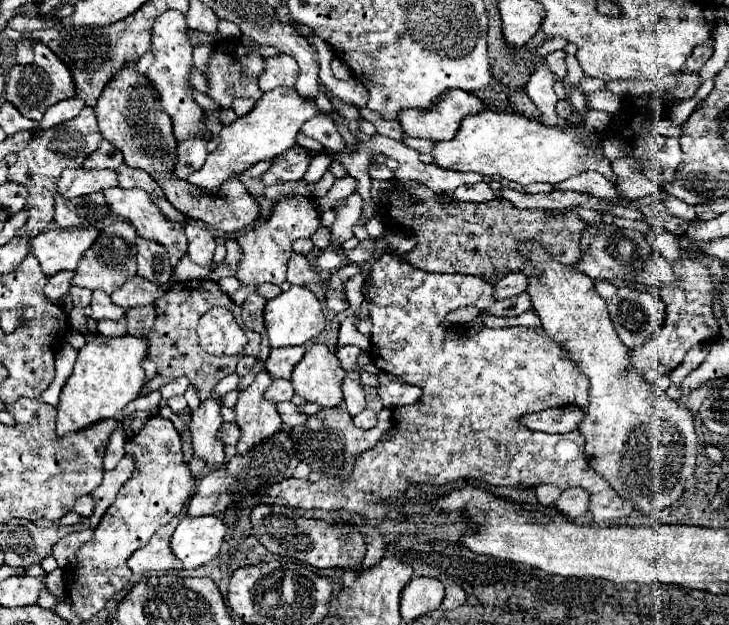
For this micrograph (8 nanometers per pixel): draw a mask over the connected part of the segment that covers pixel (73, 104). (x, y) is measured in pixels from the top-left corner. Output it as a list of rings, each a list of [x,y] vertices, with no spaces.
[[[72,97],[72,99],[64,99],[52,107],[48,107],[48,111],[44,113],[42,121],[40,121],[40,129],[50,129],[54,125],[60,125],[64,121],[70,121],[74,117],[80,115],[84,107],[84,101],[80,97]]]

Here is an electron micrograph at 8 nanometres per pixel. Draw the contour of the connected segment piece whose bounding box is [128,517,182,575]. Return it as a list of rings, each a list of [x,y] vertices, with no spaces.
[[[172,517],[170,523],[162,525],[152,539],[148,541],[148,545],[136,549],[130,557],[128,557],[128,567],[136,573],[136,575],[152,575],[156,571],[170,571],[170,569],[182,569],[180,559],[176,559],[176,555],[172,555],[170,547],[168,547],[168,539],[172,537],[172,531],[176,529],[178,517]]]

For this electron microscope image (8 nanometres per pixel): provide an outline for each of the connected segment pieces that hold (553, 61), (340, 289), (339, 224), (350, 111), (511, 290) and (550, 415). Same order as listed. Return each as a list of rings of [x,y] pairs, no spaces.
[[[554,51],[554,53],[550,53],[548,57],[546,57],[546,65],[548,65],[548,69],[562,81],[564,77],[566,77],[566,63],[564,63],[564,51]]]
[[[346,265],[342,269],[338,269],[336,273],[332,273],[330,281],[326,283],[326,305],[328,309],[332,309],[334,313],[340,313],[340,311],[346,311],[348,309],[348,303],[346,303],[346,281],[350,281],[354,275],[362,275],[366,277],[368,271],[362,269],[360,265]]]
[[[352,193],[344,201],[344,205],[340,205],[340,209],[336,211],[336,221],[330,225],[334,235],[330,245],[335,248],[341,246],[348,239],[348,233],[352,233],[354,221],[358,221],[360,215],[362,215],[362,197],[358,193]]]
[[[327,89],[326,95],[328,99],[330,99],[330,102],[332,103],[332,106],[338,113],[349,120],[359,120],[361,119],[361,116],[359,114],[359,111],[356,109],[356,107],[352,107],[350,105],[346,105],[343,101],[340,101],[337,97],[334,97],[332,93]]]
[[[522,271],[508,273],[508,275],[504,275],[504,277],[494,285],[494,289],[496,289],[494,295],[496,295],[496,299],[514,297],[514,295],[526,291],[528,283],[530,283],[530,277],[528,277],[526,273],[522,273]]]
[[[568,405],[568,407],[558,407],[558,409],[546,409],[540,413],[526,415],[522,423],[534,431],[544,431],[544,433],[570,433],[578,429],[578,425],[584,421],[586,413],[580,407]]]

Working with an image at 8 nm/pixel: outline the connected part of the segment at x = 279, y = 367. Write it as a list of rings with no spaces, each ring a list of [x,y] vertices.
[[[272,347],[270,357],[266,359],[266,371],[274,377],[290,379],[292,369],[300,363],[304,353],[304,347]]]

